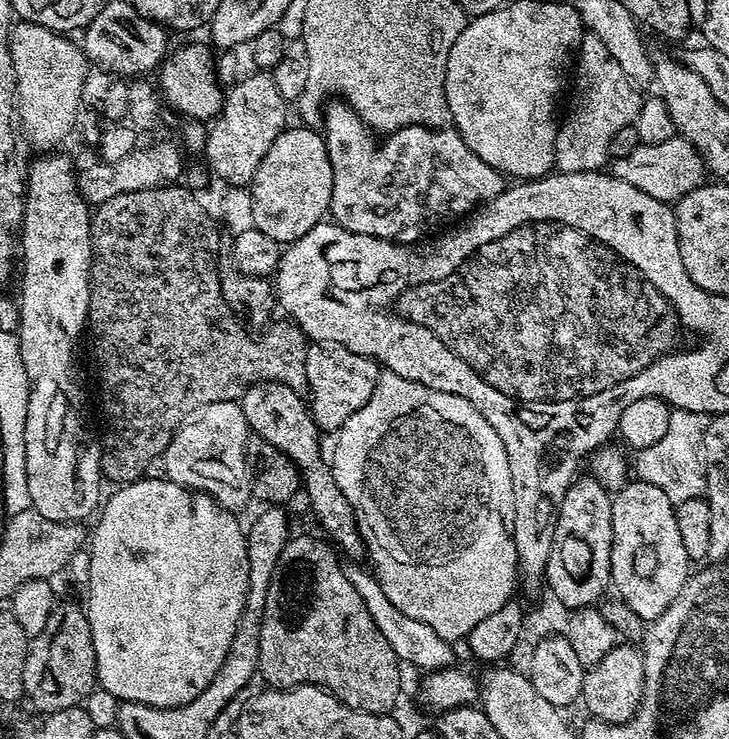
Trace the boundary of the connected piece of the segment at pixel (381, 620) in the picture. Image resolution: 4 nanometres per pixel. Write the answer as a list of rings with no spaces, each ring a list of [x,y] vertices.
[[[350,562],[345,565],[345,572],[350,582],[354,583],[355,590],[361,595],[362,602],[365,602],[375,626],[381,631],[386,642],[389,642],[390,648],[394,650],[395,656],[401,663],[420,668],[425,673],[451,667],[455,663],[453,645],[439,637],[432,626],[398,610],[390,598],[386,597],[375,575],[371,571],[366,572],[362,567],[364,566]]]

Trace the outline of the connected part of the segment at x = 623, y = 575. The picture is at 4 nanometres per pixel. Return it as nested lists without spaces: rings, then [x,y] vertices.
[[[642,478],[625,483],[612,496],[612,584],[617,588],[619,599],[641,616],[645,622],[657,620],[678,598],[680,591],[686,586],[690,575],[690,561],[686,554],[686,546],[682,546],[682,537],[678,531],[678,518],[674,505],[658,486],[646,482]]]

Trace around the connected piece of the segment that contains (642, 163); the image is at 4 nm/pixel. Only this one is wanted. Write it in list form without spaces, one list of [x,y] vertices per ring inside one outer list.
[[[679,134],[671,136],[666,142],[641,143],[632,153],[626,154],[626,158],[613,159],[610,172],[622,182],[638,186],[642,194],[650,194],[650,198],[658,198],[662,202],[680,200],[690,190],[699,188],[706,180],[704,159],[698,154],[696,147]]]

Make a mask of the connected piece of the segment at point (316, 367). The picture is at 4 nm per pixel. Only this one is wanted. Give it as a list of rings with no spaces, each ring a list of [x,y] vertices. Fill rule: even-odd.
[[[309,343],[305,354],[306,400],[310,405],[312,420],[324,434],[335,434],[348,421],[350,414],[362,410],[370,402],[370,394],[378,386],[382,369],[375,360],[362,354],[354,354],[341,344]]]

